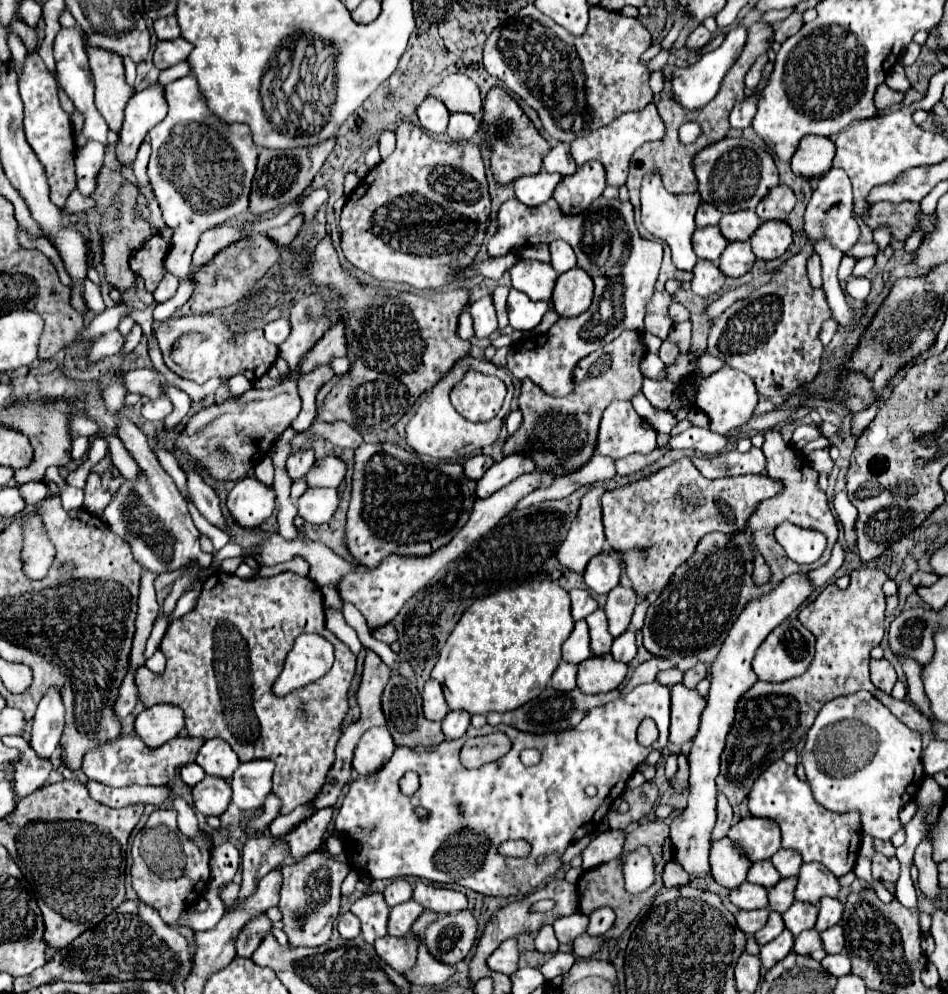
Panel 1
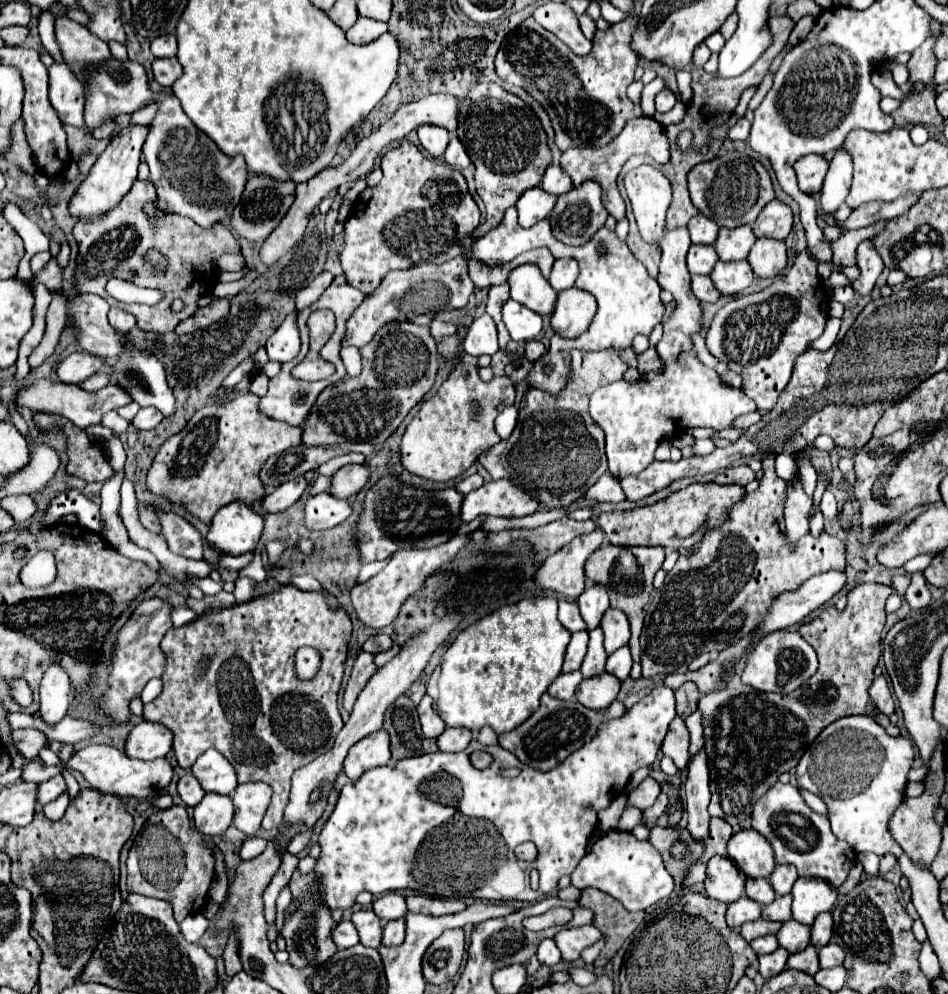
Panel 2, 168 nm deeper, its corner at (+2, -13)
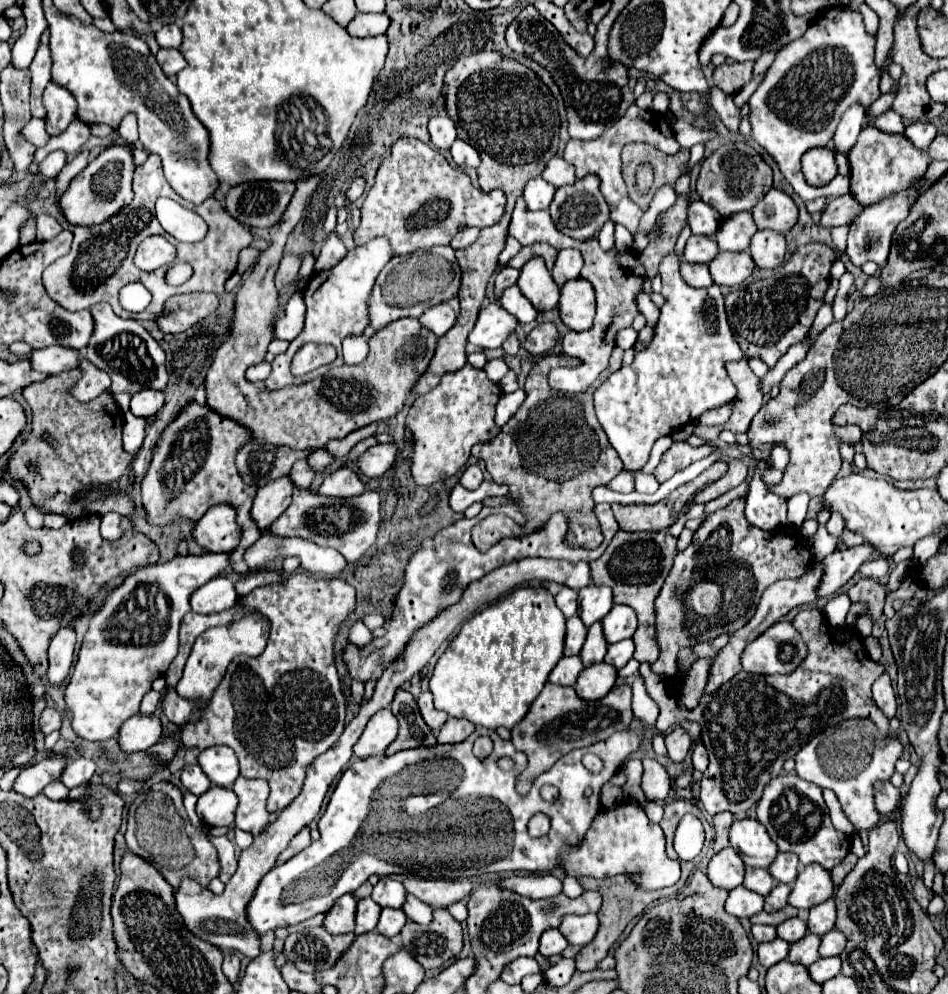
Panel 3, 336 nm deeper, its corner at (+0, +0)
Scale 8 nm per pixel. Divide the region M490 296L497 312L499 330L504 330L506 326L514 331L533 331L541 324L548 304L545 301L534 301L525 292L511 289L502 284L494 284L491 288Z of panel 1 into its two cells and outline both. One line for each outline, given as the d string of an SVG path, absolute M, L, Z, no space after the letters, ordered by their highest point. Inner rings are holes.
M494 284L491 288L490 296L494 304L494 309L497 312L497 321L499 330L504 330L506 326L509 326L509 319L507 314L507 298L510 293L508 286L502 286L502 284Z
M510 289L507 298L509 325L514 331L533 331L544 319L548 304L545 301L534 301L525 292Z

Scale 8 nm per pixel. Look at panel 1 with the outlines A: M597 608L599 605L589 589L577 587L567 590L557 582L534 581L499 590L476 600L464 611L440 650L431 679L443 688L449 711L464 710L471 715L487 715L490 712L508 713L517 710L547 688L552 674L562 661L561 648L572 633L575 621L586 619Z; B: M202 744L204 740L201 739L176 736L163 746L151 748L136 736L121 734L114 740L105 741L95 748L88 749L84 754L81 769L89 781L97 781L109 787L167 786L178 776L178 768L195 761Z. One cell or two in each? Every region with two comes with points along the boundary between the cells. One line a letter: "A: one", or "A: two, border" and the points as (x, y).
A: two, border (568, 590), (570, 615), (575, 620)
B: one

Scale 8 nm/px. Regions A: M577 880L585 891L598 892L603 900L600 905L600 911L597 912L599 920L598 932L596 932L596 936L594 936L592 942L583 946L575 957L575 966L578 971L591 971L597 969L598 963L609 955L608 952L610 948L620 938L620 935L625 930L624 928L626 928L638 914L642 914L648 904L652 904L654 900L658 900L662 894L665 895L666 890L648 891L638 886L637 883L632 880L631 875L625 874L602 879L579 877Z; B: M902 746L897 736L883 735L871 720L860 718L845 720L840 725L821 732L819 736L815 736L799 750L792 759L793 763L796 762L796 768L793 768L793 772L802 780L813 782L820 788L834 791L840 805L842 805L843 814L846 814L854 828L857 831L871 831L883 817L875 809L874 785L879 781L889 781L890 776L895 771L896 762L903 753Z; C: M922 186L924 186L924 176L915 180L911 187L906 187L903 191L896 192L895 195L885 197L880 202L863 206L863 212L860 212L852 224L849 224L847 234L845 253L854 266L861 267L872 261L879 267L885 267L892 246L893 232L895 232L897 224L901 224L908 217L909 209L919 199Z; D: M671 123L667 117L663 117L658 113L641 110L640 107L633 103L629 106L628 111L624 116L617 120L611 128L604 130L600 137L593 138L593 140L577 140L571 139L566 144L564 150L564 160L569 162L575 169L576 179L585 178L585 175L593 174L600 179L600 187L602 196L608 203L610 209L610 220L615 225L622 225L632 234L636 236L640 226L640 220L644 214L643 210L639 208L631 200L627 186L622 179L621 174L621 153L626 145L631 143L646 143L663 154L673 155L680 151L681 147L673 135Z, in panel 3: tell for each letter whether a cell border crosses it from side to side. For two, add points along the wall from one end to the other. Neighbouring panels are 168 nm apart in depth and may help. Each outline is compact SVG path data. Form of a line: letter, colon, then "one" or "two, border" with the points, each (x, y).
A: one
B: one
C: one
D: one

